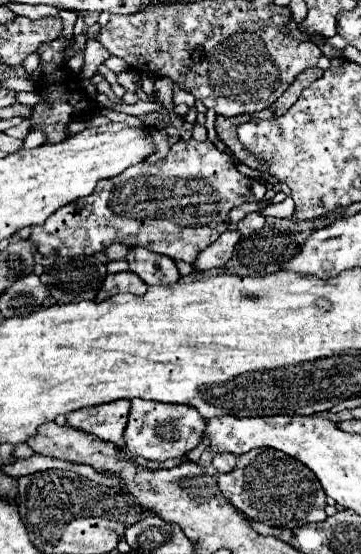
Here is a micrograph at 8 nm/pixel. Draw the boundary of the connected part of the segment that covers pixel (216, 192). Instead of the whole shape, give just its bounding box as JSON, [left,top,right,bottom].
[31,140,267,266]

